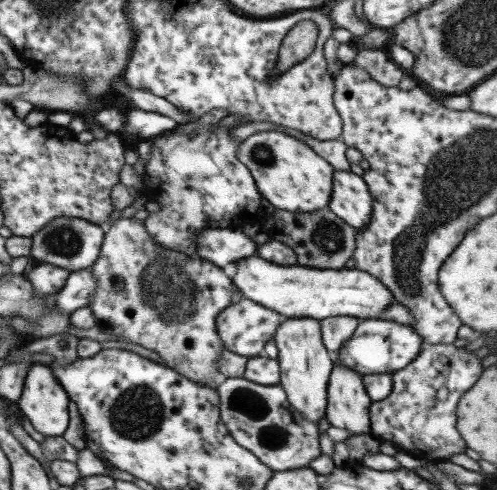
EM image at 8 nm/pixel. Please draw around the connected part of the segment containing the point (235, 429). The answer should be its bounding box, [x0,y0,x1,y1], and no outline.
[215,378,320,471]

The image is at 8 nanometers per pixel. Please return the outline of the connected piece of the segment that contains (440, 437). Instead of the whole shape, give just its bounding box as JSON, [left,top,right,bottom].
[368,344,481,460]

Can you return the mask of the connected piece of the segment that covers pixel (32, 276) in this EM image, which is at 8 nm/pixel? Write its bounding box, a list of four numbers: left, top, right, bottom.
[26,262,68,296]

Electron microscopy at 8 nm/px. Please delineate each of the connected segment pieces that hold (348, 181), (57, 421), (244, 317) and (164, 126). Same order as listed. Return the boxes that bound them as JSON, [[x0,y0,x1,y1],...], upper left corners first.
[[327,170,372,232],[16,363,69,437],[215,298,279,358],[117,108,176,142]]

